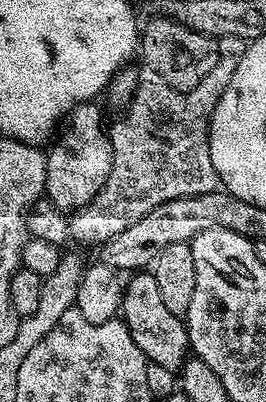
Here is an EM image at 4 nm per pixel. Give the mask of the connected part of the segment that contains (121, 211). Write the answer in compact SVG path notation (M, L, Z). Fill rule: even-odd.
M219 37L216 40L218 62L198 86L185 92L174 90L166 82L148 78L140 82L132 100L126 105L126 113L116 125L111 125L112 165L110 178L98 190L96 197L81 208L71 213L68 221L68 231L73 241L80 244L96 244L103 246L114 234L122 234L126 226L134 226L142 214L150 214L154 206L162 206L162 202L170 202L174 198L190 198L198 194L217 191L218 177L214 170L214 162L208 149L208 122L214 114L214 106L218 106L218 98L222 98L222 90L230 86L230 78L234 78L234 70L238 70L238 62L242 58L245 41L238 38Z

